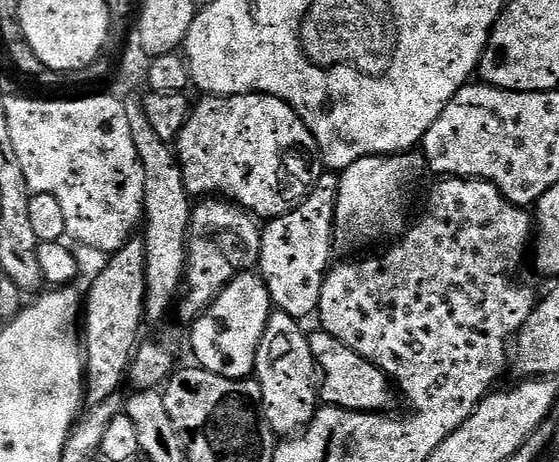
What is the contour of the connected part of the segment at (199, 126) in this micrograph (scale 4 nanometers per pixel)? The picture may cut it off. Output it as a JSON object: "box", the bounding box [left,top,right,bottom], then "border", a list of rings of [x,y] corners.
{"box":[175,92,319,221],"border":[[[248,92],[242,96],[205,94],[200,99],[190,107],[187,122],[175,141],[177,163],[181,165],[190,197],[224,198],[254,217],[265,216],[266,221],[287,214],[305,199],[309,189],[317,183],[319,153],[317,140],[291,106],[261,92]]]}

